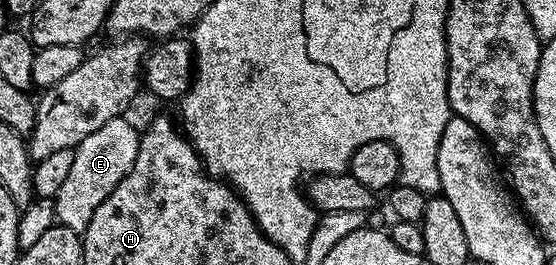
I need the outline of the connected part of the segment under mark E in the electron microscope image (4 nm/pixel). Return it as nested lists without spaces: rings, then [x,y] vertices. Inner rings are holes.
[[[119,117],[100,125],[96,133],[88,133],[88,137],[78,143],[74,148],[72,170],[68,172],[64,185],[60,185],[60,193],[53,198],[54,214],[61,226],[79,233],[85,232],[92,221],[92,213],[104,205],[108,193],[112,193],[112,189],[116,189],[116,185],[120,185],[132,169],[139,138],[139,128],[134,128],[126,117]]]

